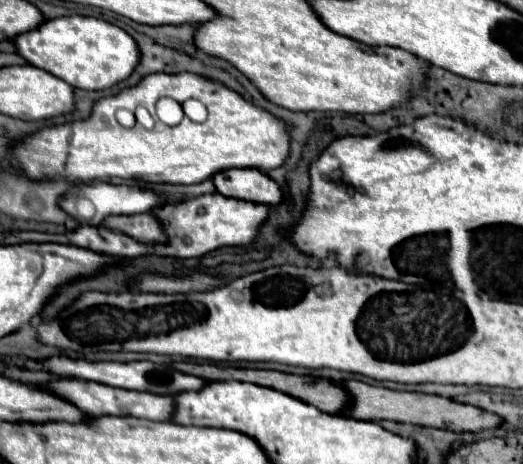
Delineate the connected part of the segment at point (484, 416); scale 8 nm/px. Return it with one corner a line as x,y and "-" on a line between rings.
344,381
342,383
348,391
352,391
352,397
356,403
352,403
352,411
348,411
348,417
362,419
362,421
400,421
400,423
412,423
412,425
424,425
434,429
448,429
448,431
482,431
482,429
496,429
504,421
490,411
484,411
474,405
458,403
440,395
426,395
426,393
412,393
412,391
390,391
384,387
372,387
362,381

